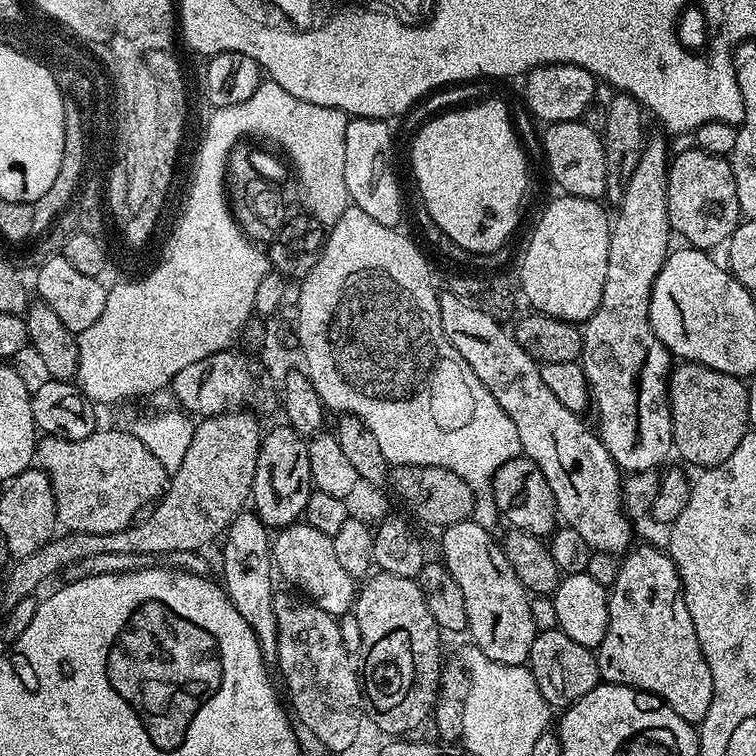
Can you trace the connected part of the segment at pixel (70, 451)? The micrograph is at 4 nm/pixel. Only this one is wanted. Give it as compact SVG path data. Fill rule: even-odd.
M97 430L90 434L90 438L77 440L44 436L37 443L35 463L50 478L56 519L59 527L69 532L102 535L128 527L163 496L170 479L162 462L158 462L134 434L123 430Z

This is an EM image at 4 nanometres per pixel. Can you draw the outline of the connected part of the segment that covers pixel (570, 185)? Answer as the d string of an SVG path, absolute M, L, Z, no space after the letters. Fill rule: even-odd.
M580 120L549 124L543 130L545 131L544 156L548 159L548 172L552 175L553 182L560 187L559 191L587 200L600 200L606 190L606 154L601 133L590 130L590 126L586 126Z

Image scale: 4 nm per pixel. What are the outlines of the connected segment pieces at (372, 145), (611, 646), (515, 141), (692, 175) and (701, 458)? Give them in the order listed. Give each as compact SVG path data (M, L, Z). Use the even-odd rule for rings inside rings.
M361 116L349 119L346 126L346 190L349 201L355 207L362 209L364 213L370 214L374 222L387 228L396 228L404 208L400 205L400 180L396 177L395 170L392 169L392 132L388 127L390 124L387 120L375 120Z
M648 544L641 548L636 546L620 560L620 573L610 589L608 609L610 618L606 638L602 638L596 652L601 681L654 694L689 724L699 725L700 720L706 718L706 710L710 710L710 666L706 666L702 646L698 646L698 630L694 630L694 622L690 622L690 610L686 610L684 587L676 564L663 547L651 548Z
M484 100L469 103L467 106L456 106L445 110L415 130L416 137L412 140L412 172L416 175L416 184L420 187L420 196L424 199L424 208L428 216L437 224L439 235L452 238L464 250L470 253L492 252L512 240L512 231L520 220L520 203L524 200L524 191L528 188L528 160L520 149L520 140L512 129L512 120L508 117L508 108L500 100Z
M694 147L671 157L668 166L668 224L685 245L713 250L727 245L742 222L734 170L723 156Z
M680 362L671 369L668 377L668 409L672 412L672 446L675 455L680 455L685 465L697 464L700 470L726 462L726 458L734 454L738 442L742 442L742 438L750 431L747 383L739 376L722 374L722 370L714 370L705 364Z

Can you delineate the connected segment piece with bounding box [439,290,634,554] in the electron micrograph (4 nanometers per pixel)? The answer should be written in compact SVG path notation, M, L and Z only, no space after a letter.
M451 290L441 291L440 298L440 325L454 350L470 362L470 370L478 374L478 378L494 394L498 406L506 410L510 422L514 422L514 430L518 430L518 442L521 453L529 456L542 470L546 483L550 485L550 491L554 494L554 502L559 519L567 527L573 528L585 539L592 550L598 552L611 552L613 554L624 554L633 547L632 528L633 521L629 520L624 512L624 503L620 497L620 486L622 483L622 470L614 462L610 450L600 441L599 435L591 427L583 424L577 413L566 410L558 397L542 382L540 364L516 340L511 331L508 332L501 321L495 320L490 313L479 308L470 300L457 296Z

